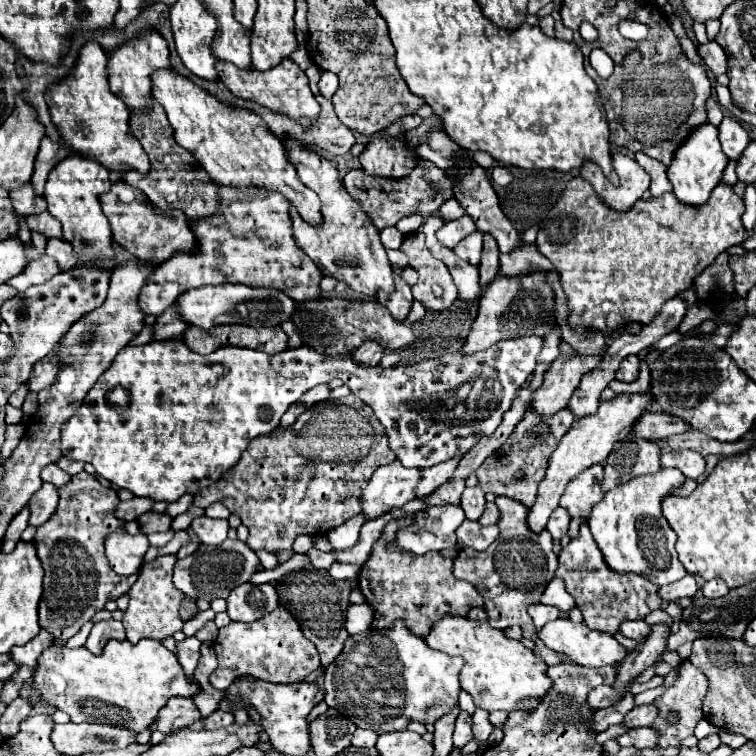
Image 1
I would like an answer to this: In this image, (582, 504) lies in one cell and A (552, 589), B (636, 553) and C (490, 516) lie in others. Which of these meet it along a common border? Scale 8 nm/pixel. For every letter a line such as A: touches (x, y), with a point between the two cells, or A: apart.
A: apart
B: touches (595, 505)
C: apart

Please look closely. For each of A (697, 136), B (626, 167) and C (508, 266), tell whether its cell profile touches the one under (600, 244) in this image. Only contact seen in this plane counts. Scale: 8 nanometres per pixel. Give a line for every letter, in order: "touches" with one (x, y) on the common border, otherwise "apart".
A: touches (702, 202)
B: touches (602, 198)
C: touches (544, 255)

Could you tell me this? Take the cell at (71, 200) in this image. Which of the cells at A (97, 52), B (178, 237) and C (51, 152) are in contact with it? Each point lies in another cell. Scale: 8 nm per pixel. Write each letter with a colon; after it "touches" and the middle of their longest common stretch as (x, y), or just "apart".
A: touches (95, 160)
B: touches (103, 211)
C: touches (52, 168)

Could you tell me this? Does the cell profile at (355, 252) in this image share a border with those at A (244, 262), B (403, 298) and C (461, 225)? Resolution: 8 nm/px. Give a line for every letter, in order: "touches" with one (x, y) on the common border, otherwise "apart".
A: touches (299, 246)
B: touches (394, 284)
C: apart

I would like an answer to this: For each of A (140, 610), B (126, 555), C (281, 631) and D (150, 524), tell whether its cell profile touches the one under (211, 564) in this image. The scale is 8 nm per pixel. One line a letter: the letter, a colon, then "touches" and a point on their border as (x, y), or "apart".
A: touches (173, 581)
B: apart
C: apart
D: apart

